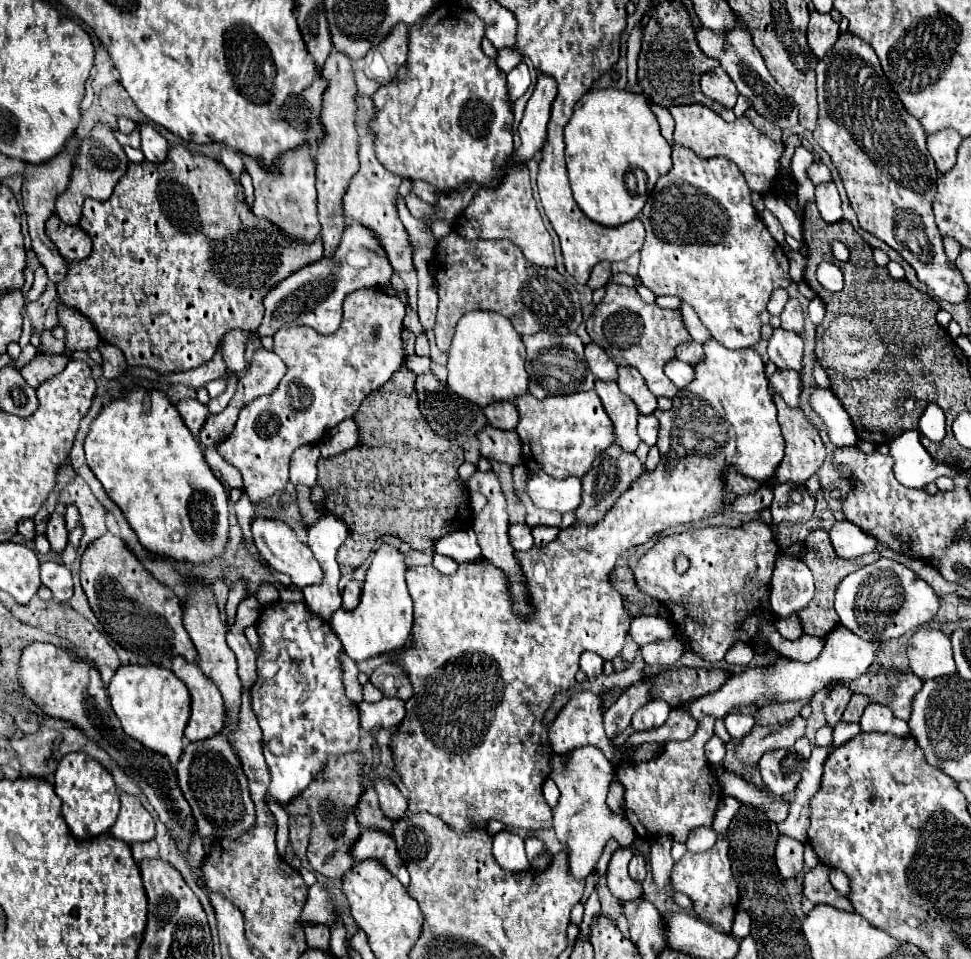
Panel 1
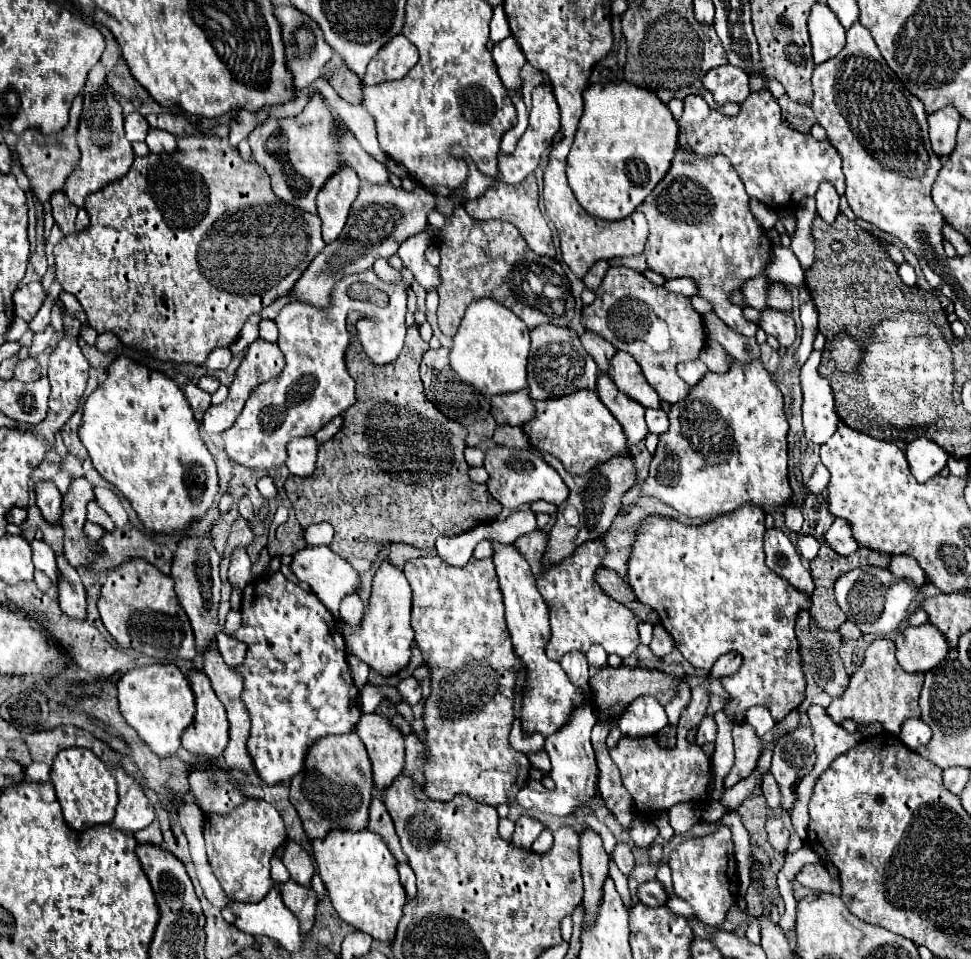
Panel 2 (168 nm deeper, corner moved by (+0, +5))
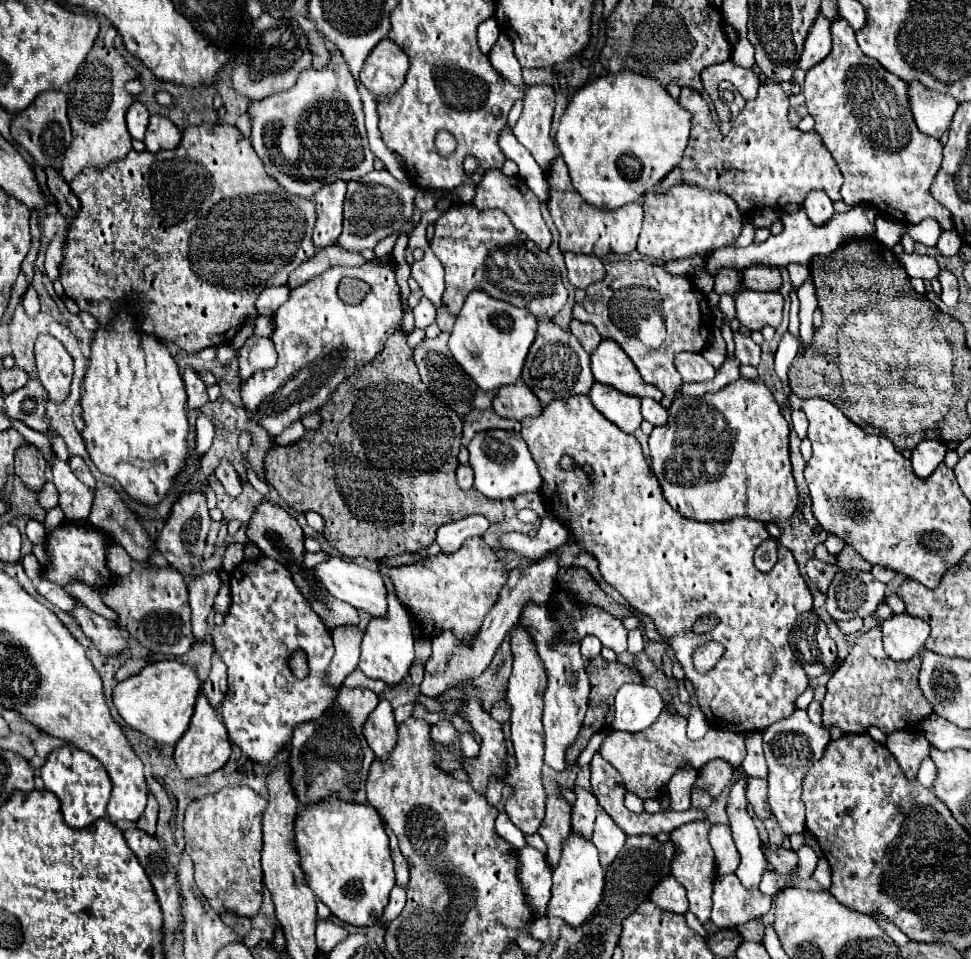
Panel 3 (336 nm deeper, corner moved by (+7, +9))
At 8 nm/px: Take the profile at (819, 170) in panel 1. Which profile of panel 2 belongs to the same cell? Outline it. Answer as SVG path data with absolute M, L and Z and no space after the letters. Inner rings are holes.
M756 91L756 93L748 95L748 99L744 103L740 103L740 113L736 117L726 117L726 115L718 113L716 109L708 107L708 103L704 101L702 95L686 97L684 115L680 119L680 145L692 147L702 157L710 157L710 155L718 155L718 153L726 155L730 159L732 167L738 171L738 175L746 187L746 193L750 197L770 205L772 209L796 207L800 203L800 199L814 195L820 181L824 181L824 179L830 181L840 195L844 193L844 187L846 187L842 163L840 163L836 149L832 149L832 145L828 141L816 141L812 135L800 133L800 131L784 125L778 103L772 101L772 97L768 97L768 93L764 93L764 91Z

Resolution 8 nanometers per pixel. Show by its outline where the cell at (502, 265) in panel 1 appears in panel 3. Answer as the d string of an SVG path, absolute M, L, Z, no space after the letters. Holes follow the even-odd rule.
M471 203L453 205L437 219L431 249L445 269L445 307L453 315L473 289L525 307L539 319L551 319L567 301L559 267L533 241L523 239L501 209L481 211Z

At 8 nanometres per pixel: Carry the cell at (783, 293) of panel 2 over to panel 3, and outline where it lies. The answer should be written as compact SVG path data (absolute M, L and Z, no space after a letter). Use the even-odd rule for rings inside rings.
M753 265L743 271L743 285L753 291L775 291L781 287L781 273L775 267Z

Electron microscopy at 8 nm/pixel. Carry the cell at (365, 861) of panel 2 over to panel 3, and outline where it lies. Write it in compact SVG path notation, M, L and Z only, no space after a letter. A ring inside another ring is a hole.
M335 793L315 805L303 805L303 809L297 811L293 823L293 845L299 855L299 865L305 873L305 883L315 893L315 897L331 909L335 917L357 927L377 925L377 917L381 917L385 905L389 903L389 893L395 887L395 873L389 851L389 837L385 833L381 815L373 805L341 801Z

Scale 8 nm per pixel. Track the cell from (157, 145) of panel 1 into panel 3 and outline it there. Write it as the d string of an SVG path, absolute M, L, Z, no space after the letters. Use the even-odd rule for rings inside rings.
M151 115L147 135L143 139L147 151L157 153L163 149L175 149L181 143L181 131L173 121L163 115Z

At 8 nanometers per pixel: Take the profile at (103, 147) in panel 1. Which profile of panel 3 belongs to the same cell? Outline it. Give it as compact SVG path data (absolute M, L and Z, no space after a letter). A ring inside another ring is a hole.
M95 41L75 77L65 87L73 129L73 141L65 151L61 169L65 181L73 181L85 165L107 165L123 159L131 151L131 135L125 123L125 113L137 99L125 89L125 83L131 79L137 79L137 71L127 65L125 57L115 47L105 47L103 41Z

